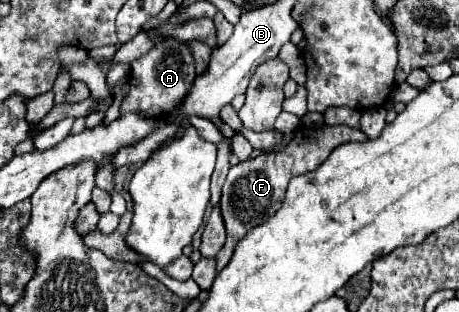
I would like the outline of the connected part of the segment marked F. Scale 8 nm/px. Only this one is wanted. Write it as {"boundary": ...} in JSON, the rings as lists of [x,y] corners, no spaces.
{"boundary":[[[325,125],[317,131],[301,127],[283,151],[259,155],[257,159],[233,165],[229,169],[227,181],[223,185],[223,195],[221,195],[221,201],[219,201],[221,217],[223,217],[223,223],[225,223],[225,229],[227,229],[227,241],[221,247],[221,251],[215,255],[217,273],[229,263],[237,241],[243,239],[253,227],[265,223],[271,215],[277,213],[277,209],[283,203],[285,189],[287,189],[289,181],[295,175],[305,175],[309,171],[315,171],[329,157],[329,153],[335,147],[343,145],[343,143],[349,143],[349,141],[367,141],[367,137],[359,129],[351,129],[351,127],[345,127],[345,125],[335,125],[335,127]]]}

